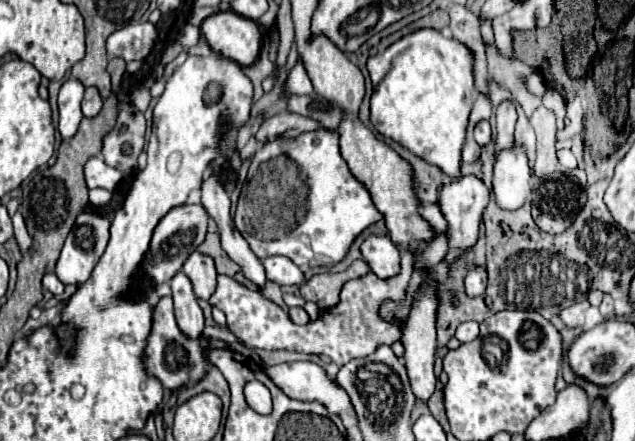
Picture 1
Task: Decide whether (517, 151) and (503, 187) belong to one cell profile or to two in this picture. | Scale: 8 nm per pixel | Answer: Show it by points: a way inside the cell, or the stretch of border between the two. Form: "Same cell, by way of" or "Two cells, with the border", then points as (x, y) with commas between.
Same cell, by way of (519, 164)

